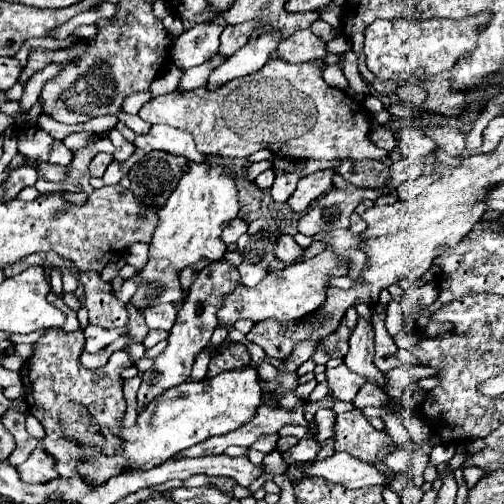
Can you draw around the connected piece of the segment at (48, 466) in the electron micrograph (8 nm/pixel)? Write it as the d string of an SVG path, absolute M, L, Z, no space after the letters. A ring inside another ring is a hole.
M41 444L31 452L31 456L21 466L17 466L17 470L19 470L19 478L23 478L23 482L29 484L45 484L59 477L55 460L47 456Z

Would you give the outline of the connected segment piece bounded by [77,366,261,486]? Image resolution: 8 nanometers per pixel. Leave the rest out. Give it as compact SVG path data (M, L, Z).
M251 366L227 370L201 382L183 382L149 402L145 410L139 412L135 426L119 430L123 446L115 450L113 456L97 454L95 458L85 458L79 464L77 474L91 486L99 486L123 470L151 470L185 448L191 448L211 436L237 430L255 416L259 406L261 386L257 372Z

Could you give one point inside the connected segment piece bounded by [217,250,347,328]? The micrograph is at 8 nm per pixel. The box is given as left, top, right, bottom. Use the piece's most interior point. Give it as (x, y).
(287, 294)

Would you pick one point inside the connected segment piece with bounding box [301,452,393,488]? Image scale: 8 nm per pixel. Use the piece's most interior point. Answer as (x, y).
(341, 468)

